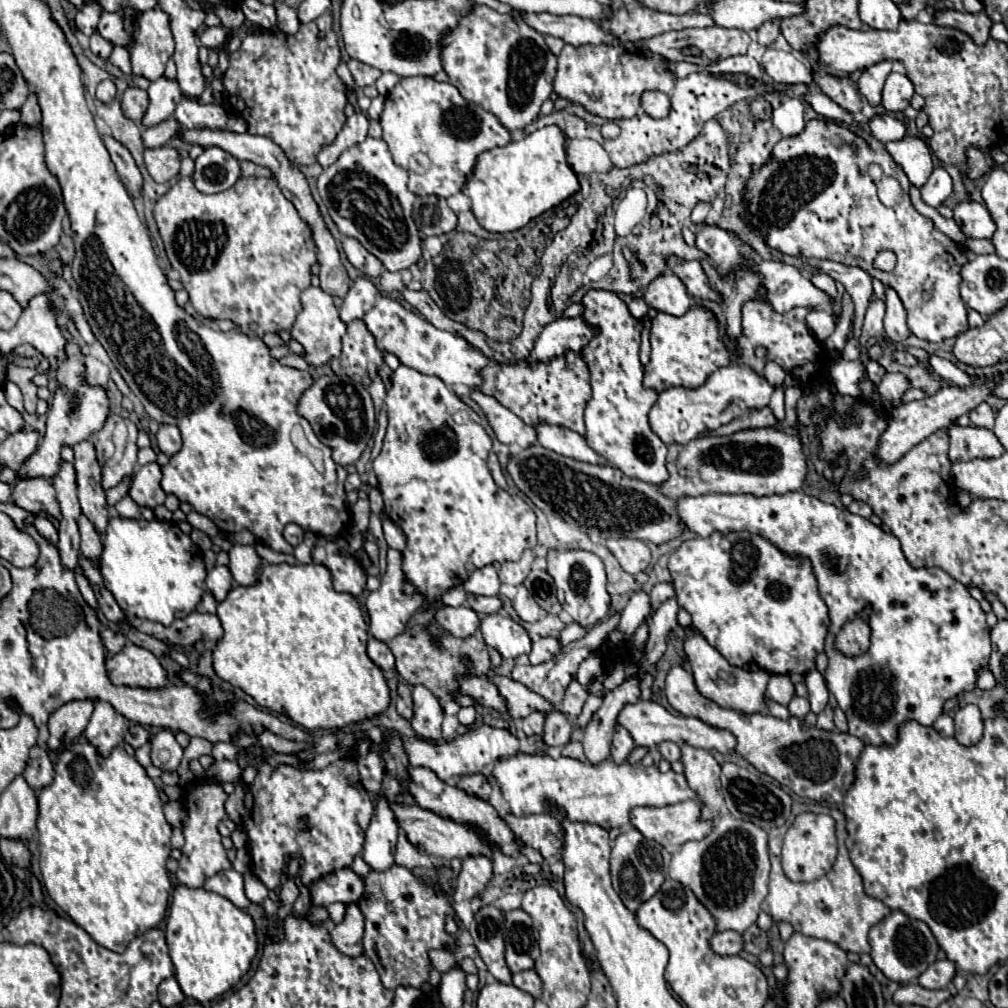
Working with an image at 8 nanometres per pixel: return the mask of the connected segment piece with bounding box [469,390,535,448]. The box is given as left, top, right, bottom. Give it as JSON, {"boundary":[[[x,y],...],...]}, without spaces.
{"boundary":[[[471,390],[469,396],[479,404],[483,414],[487,416],[487,422],[493,428],[499,442],[503,442],[507,446],[519,444],[521,448],[535,444],[535,430],[531,430],[531,426],[527,426],[511,410],[501,406],[493,396],[485,396],[479,390]]]}

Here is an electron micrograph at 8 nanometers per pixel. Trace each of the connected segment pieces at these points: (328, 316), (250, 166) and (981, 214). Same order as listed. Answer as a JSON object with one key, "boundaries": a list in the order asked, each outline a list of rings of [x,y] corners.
{"boundaries":[[[[309,286],[307,290],[303,290],[301,304],[303,304],[303,312],[297,316],[297,320],[291,328],[291,338],[303,346],[303,350],[305,350],[303,360],[307,364],[323,366],[331,358],[341,354],[341,338],[345,334],[345,324],[339,318],[339,312],[333,304],[333,298],[329,294],[325,294],[321,288]]],[[[241,162],[241,170],[243,170],[243,176],[265,176],[265,178],[273,176],[267,168],[257,166],[257,164],[253,164],[253,162]]],[[[973,200],[957,204],[953,210],[953,218],[969,238],[991,238],[997,228],[989,210]]]]}

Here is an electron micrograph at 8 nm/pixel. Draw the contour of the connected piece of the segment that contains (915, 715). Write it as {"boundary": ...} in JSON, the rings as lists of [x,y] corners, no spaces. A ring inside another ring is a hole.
{"boundary":[[[787,492],[783,496],[763,498],[755,498],[751,494],[705,494],[697,498],[681,498],[677,508],[679,518],[687,530],[699,534],[701,538],[709,538],[713,532],[727,534],[745,530],[763,536],[787,556],[799,556],[811,562],[819,596],[827,604],[831,618],[831,626],[825,638],[829,666],[823,678],[839,708],[847,716],[851,736],[857,736],[871,746],[895,746],[899,726],[909,720],[931,726],[941,716],[945,700],[975,688],[977,672],[979,668],[987,666],[987,658],[991,654],[989,626],[979,602],[961,582],[953,580],[941,568],[911,568],[901,552],[899,540],[868,519],[850,513],[847,508],[837,508],[813,496],[805,496],[803,492]],[[867,606],[871,608],[867,620],[871,628],[871,646],[861,656],[843,656],[835,648],[835,636],[845,622],[853,620]]]}

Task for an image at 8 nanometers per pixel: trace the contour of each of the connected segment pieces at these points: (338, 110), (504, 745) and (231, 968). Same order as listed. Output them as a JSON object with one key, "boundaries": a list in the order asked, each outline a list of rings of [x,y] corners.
{"boundaries":[[[[329,14],[323,16],[325,20],[325,30],[327,36],[321,40],[317,38],[317,32],[321,30],[319,22],[309,22],[301,24],[297,34],[273,34],[273,32],[253,32],[245,36],[243,44],[239,50],[229,54],[229,68],[223,78],[225,86],[225,96],[227,104],[233,114],[245,118],[249,124],[249,134],[259,134],[271,138],[281,150],[285,152],[287,160],[293,166],[303,166],[303,164],[313,164],[317,160],[319,150],[325,144],[331,144],[339,130],[345,124],[345,106],[347,106],[347,94],[345,94],[345,84],[337,76],[335,68],[339,64],[339,46],[337,46],[337,34],[331,30],[333,20]]],[[[481,724],[479,728],[471,728],[467,734],[459,736],[451,742],[443,742],[443,744],[427,744],[425,740],[415,740],[415,742],[403,740],[403,744],[405,744],[405,752],[409,756],[411,766],[427,766],[429,770],[433,770],[445,782],[449,782],[451,778],[463,776],[463,774],[473,774],[475,770],[481,770],[485,764],[495,762],[499,758],[507,758],[515,752],[537,754],[537,746],[545,746],[541,736],[517,738],[515,734],[511,734],[507,730],[491,728],[487,724]]],[[[177,886],[167,916],[167,946],[175,964],[175,978],[185,996],[205,1004],[233,988],[251,968],[257,954],[257,934],[253,918],[233,906],[227,898],[199,890]]]]}

